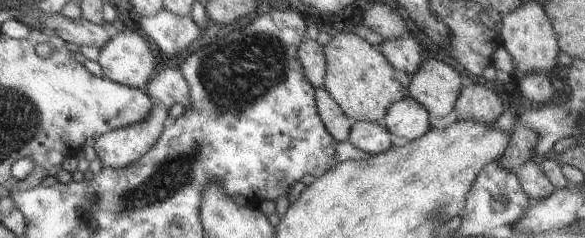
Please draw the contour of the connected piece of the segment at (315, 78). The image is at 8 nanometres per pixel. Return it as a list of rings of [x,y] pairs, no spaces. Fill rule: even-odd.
[[[308,38],[298,45],[297,59],[301,64],[304,78],[314,87],[320,87],[325,73],[325,58],[318,42]]]

